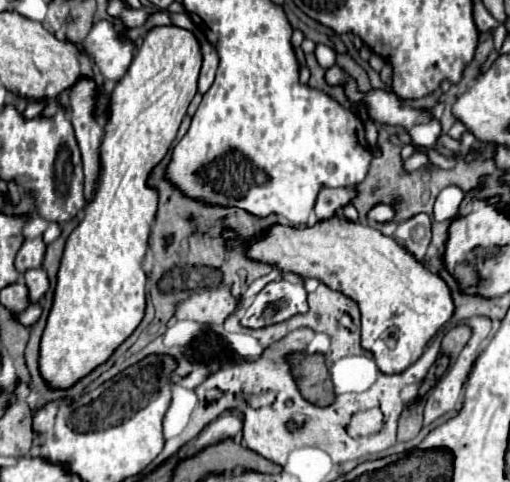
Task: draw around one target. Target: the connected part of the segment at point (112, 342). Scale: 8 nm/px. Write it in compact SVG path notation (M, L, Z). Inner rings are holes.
M167 25L155 27L145 37L131 69L113 89L107 105L107 125L99 147L99 179L93 199L85 203L85 217L67 239L61 269L57 275L57 289L47 327L41 339L41 375L51 387L67 389L81 377L105 363L111 353L135 331L145 313L145 285L147 277L141 267L147 251L151 223L157 211L157 193L147 187L147 175L167 155L177 135L181 119L197 93L195 81L199 77L199 43L193 33Z

